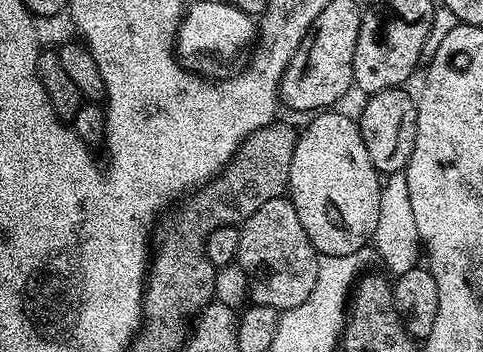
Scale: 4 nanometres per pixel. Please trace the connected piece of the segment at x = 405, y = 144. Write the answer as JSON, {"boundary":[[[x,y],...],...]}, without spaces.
{"boundary":[[[400,86],[370,93],[364,99],[367,101],[363,104],[363,113],[357,116],[365,150],[369,150],[369,162],[373,162],[375,171],[380,174],[404,171],[413,154],[417,138],[417,100],[407,90]]]}

